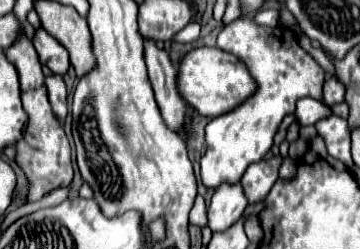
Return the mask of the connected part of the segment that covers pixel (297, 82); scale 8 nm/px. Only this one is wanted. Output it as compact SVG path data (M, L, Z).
M239 18L225 26L217 38L217 46L235 54L255 78L257 90L235 110L213 118L207 132L207 152L201 158L201 180L209 188L221 182L239 182L249 164L263 160L273 146L273 136L287 114L295 112L297 100L311 96L321 100L323 68L299 46L295 32L283 26L267 28L255 24L253 18Z

